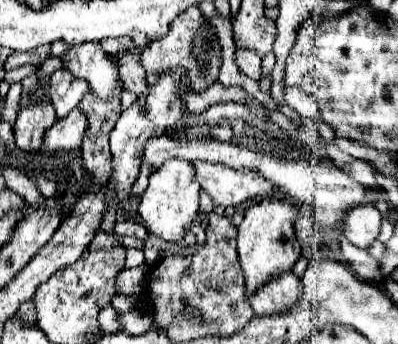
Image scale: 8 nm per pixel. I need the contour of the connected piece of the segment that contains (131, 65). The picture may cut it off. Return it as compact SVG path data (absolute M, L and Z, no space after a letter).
M136 47L134 53L126 53L120 65L120 79L124 83L126 91L132 91L136 97L142 97L144 91L148 91L146 79L144 79L144 67L138 61L140 47Z

